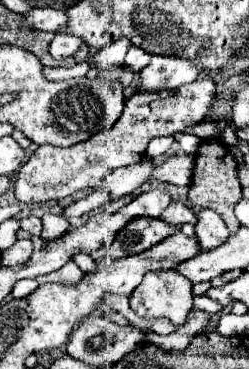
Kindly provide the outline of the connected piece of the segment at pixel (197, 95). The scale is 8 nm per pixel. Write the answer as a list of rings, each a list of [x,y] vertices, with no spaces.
[[[204,76],[202,80],[196,80],[192,84],[184,84],[176,90],[136,92],[126,100],[122,116],[108,130],[98,132],[92,138],[68,148],[56,148],[50,144],[40,146],[16,174],[16,200],[24,204],[60,200],[78,190],[98,188],[114,168],[140,162],[152,138],[172,136],[202,122],[214,102],[216,82],[210,76]]]

